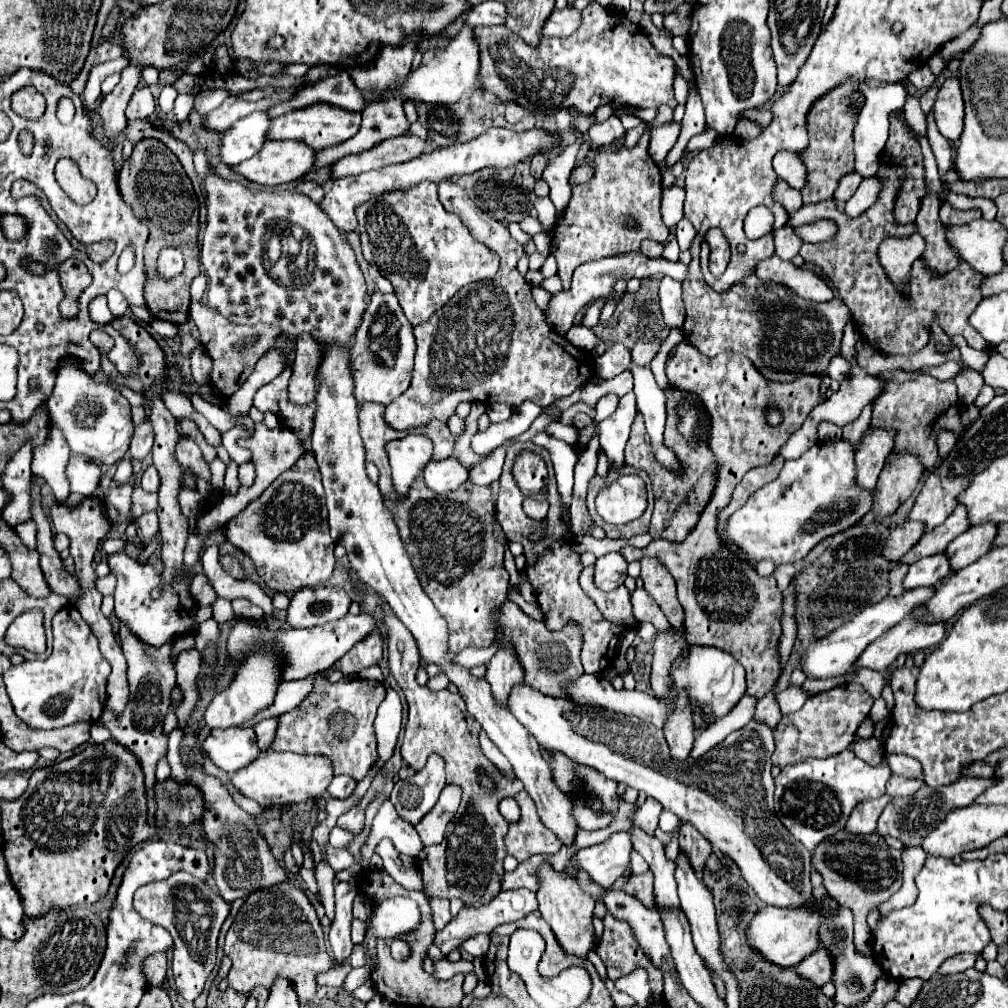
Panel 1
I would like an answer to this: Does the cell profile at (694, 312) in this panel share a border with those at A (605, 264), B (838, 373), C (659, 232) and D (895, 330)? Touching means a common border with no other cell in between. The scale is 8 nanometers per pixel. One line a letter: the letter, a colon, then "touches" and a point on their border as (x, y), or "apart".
A: touches (686, 274)
B: touches (829, 362)
C: apart
D: touches (845, 305)

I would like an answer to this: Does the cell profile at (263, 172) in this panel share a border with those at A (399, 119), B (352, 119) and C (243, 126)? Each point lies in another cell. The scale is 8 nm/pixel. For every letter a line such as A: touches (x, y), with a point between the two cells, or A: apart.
A: touches (313, 162)
B: touches (294, 140)
C: touches (251, 156)

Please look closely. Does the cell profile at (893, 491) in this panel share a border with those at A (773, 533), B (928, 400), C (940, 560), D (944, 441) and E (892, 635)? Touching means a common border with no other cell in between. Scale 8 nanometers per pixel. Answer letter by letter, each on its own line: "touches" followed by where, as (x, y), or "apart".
A: touches (874, 499)
B: touches (915, 455)
C: apart
D: apart
E: apart

